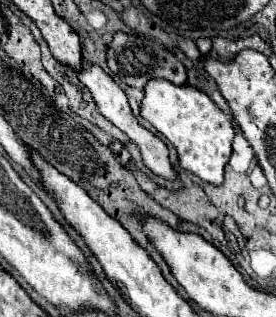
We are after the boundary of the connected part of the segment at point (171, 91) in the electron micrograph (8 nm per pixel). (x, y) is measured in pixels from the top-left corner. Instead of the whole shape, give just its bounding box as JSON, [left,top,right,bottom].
[140,80,234,184]

